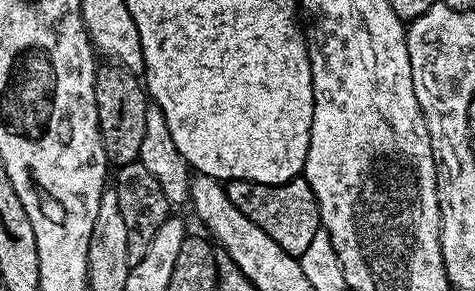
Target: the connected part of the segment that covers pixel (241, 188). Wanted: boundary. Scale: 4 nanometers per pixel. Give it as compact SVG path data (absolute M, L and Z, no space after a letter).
M303 178L287 180L284 184L259 184L253 180L229 180L226 187L230 202L254 222L261 230L266 230L286 254L301 257L314 242L314 234L322 231L320 222L320 207L316 201L314 190Z

